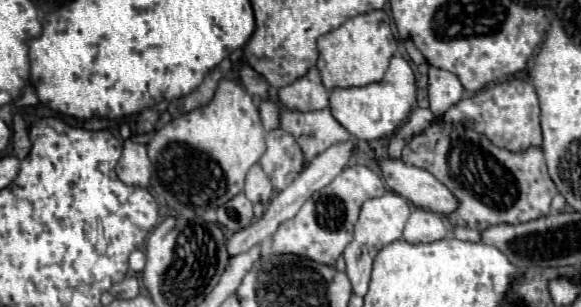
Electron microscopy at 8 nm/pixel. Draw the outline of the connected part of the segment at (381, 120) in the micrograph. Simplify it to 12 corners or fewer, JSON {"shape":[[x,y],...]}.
{"shape":[[393,57],[385,77],[333,89],[331,115],[355,137],[393,135],[415,103],[415,75]]}

